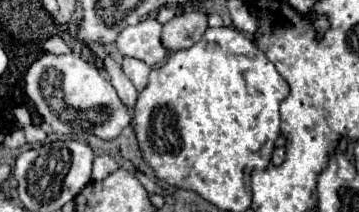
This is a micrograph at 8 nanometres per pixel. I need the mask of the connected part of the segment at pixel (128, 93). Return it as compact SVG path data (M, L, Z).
M104 55L102 65L104 65L104 71L106 71L108 77L110 77L110 83L112 83L114 89L118 91L120 99L132 109L134 103L136 103L136 95L138 95L138 93L136 93L134 85L130 83L130 79L124 75L122 67L116 63L116 59L114 59L112 55Z

